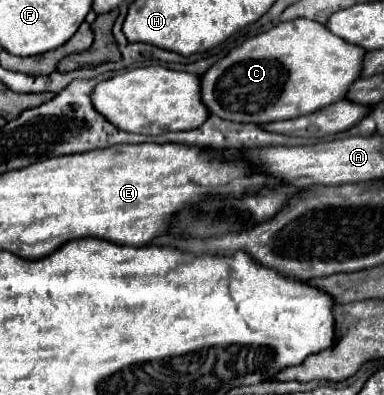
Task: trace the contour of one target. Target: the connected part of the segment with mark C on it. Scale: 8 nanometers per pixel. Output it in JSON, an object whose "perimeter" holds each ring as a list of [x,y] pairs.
{"perimeter":[[[295,19],[275,25],[273,29],[245,39],[233,47],[223,59],[213,63],[201,75],[201,101],[211,115],[235,123],[273,123],[281,119],[293,119],[309,115],[331,103],[345,99],[351,83],[359,79],[365,51],[357,45],[349,45],[341,37],[329,33],[321,23],[309,19]]]}

